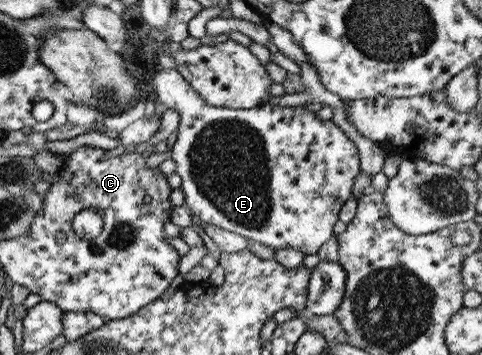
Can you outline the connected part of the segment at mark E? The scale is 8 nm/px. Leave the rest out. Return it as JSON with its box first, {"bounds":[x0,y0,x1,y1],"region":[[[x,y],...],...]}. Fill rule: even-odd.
{"bounds":[151,63,359,254],"region":[[[155,63],[155,72],[151,75],[157,100],[179,115],[177,124],[177,139],[171,146],[170,159],[175,161],[175,173],[181,177],[181,192],[183,193],[183,208],[193,217],[199,220],[199,224],[212,225],[223,230],[239,234],[246,239],[253,240],[257,244],[264,244],[267,248],[279,250],[279,248],[293,248],[303,254],[316,254],[317,249],[325,240],[329,240],[333,234],[333,226],[338,220],[338,213],[345,201],[351,196],[351,188],[354,179],[359,172],[359,158],[355,144],[349,139],[343,130],[339,129],[331,119],[321,120],[313,111],[301,107],[279,107],[273,104],[259,104],[250,109],[226,109],[209,106],[193,89],[189,83],[173,68],[162,68]]]}

